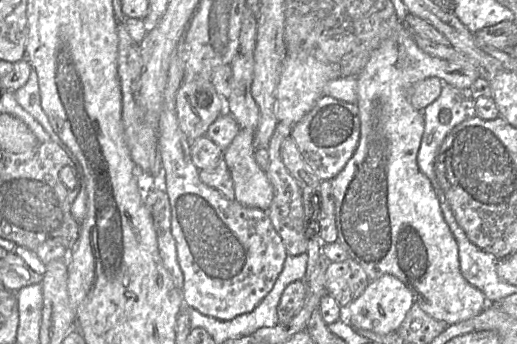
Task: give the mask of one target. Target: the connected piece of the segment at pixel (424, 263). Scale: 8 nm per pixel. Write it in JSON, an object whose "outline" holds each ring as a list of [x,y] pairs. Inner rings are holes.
{"outline":[[[404,25],[384,40],[371,54],[358,75],[356,105],[360,118],[357,147],[344,168],[331,179],[335,200],[337,241],[366,272],[370,281],[385,274],[400,279],[413,293],[415,302],[431,317],[453,325],[479,315],[488,305],[484,293],[462,275],[458,243],[446,223],[438,196],[430,180],[417,166],[417,153],[424,131],[421,111],[410,103],[409,91],[417,82],[437,77],[459,90],[467,90],[481,77],[480,69],[469,58],[455,63],[432,57],[416,44]]]}

